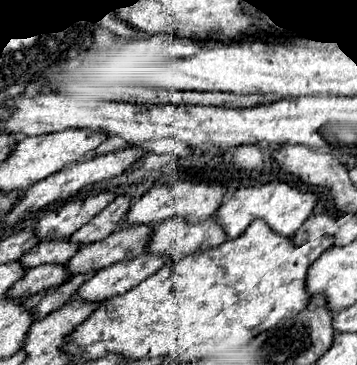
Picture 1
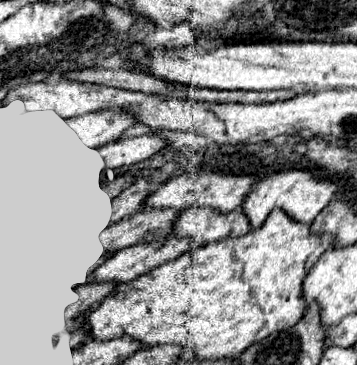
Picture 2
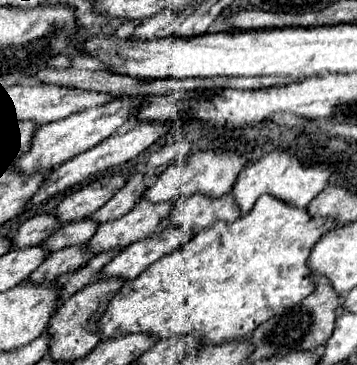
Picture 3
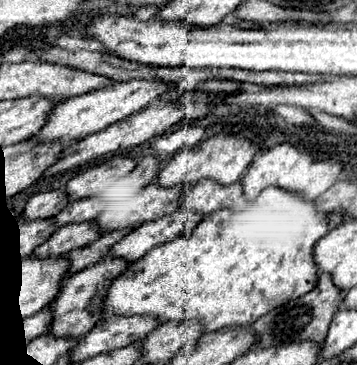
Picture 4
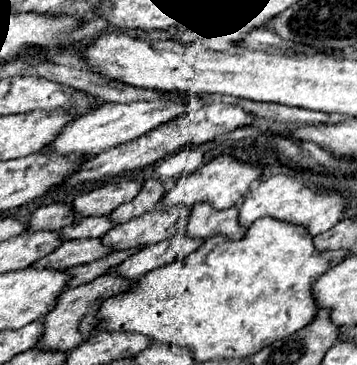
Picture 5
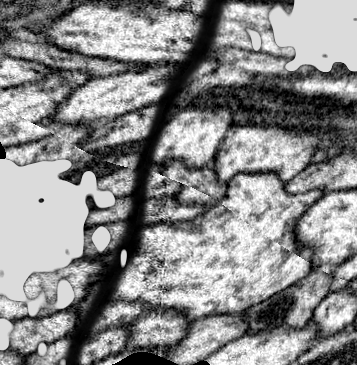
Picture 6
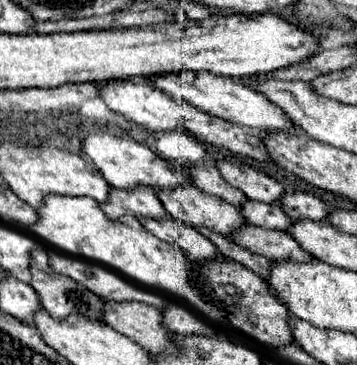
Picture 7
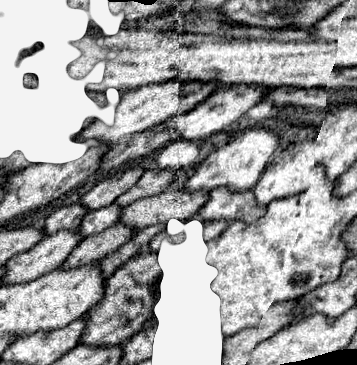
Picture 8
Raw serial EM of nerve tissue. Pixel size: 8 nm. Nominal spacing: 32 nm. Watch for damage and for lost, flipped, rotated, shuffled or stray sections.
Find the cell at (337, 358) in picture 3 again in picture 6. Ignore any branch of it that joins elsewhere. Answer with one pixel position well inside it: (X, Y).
(337, 311)

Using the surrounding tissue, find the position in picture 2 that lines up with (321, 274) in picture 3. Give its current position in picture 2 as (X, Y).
(317, 298)

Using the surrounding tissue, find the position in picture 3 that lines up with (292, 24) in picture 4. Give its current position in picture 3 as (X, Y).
(276, 29)

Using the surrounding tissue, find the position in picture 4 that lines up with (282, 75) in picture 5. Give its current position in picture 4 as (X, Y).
(275, 42)

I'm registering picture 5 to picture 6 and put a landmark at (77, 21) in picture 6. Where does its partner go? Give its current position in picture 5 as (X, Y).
(100, 46)

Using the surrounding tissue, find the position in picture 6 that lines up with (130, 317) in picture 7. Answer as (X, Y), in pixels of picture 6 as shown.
(226, 325)

